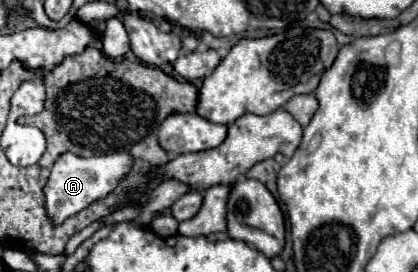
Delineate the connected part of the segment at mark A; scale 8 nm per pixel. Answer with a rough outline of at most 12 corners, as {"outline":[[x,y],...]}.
{"outline":[[127,152],[61,154],[45,186],[61,224],[129,172]]}

